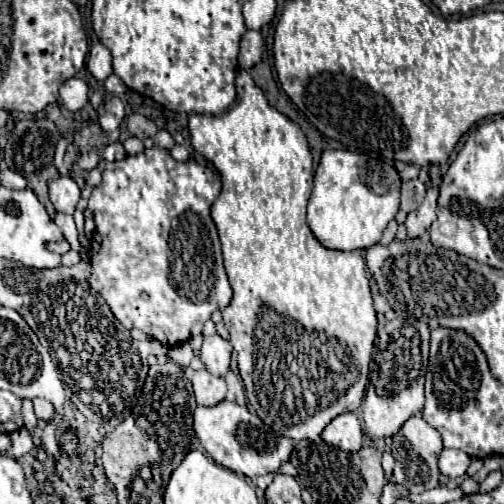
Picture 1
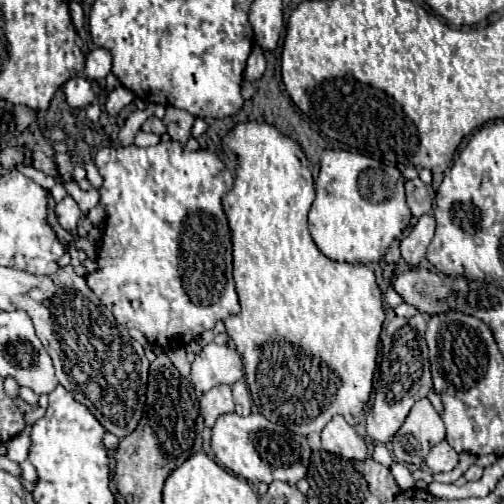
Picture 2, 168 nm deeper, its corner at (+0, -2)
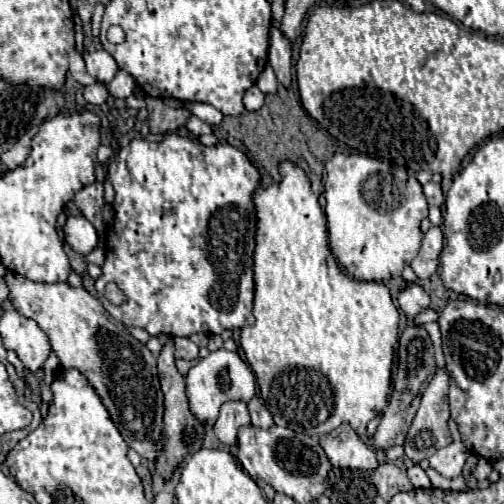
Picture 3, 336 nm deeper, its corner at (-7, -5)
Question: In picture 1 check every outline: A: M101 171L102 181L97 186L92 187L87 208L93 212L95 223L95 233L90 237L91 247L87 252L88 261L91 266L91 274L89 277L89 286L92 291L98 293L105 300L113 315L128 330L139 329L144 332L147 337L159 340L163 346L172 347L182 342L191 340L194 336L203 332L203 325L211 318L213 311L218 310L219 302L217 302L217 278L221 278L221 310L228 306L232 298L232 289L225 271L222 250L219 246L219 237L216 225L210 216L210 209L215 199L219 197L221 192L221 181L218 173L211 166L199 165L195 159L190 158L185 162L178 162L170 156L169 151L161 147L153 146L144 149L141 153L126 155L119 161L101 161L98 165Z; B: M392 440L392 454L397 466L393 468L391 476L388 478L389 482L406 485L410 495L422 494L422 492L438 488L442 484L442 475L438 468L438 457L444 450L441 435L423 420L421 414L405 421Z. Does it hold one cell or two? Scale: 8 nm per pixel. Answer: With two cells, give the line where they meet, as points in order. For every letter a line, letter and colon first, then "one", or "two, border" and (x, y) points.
A: one
B: one

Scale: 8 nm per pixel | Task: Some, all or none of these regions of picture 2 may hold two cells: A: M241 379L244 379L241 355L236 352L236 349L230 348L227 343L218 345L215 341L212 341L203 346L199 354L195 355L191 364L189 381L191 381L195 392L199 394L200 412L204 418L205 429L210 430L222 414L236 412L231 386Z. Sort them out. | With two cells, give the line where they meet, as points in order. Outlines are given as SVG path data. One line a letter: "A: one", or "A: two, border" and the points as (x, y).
A: two, border (230, 387), (227, 384), (215, 385), (211, 389), (199, 394)

